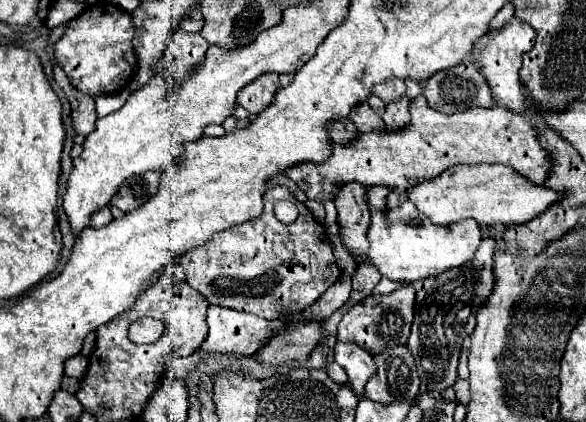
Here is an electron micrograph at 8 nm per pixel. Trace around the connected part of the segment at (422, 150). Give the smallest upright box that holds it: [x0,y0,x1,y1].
[286,96,552,202]

